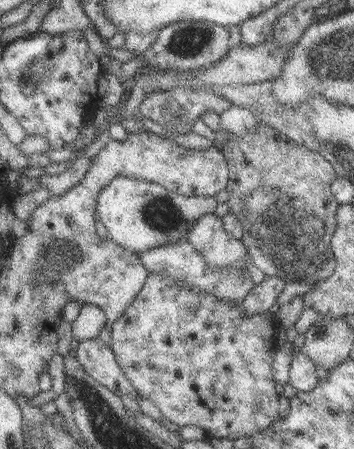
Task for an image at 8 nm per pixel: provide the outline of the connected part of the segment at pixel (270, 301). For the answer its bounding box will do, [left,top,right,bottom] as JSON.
[240,275,286,315]

